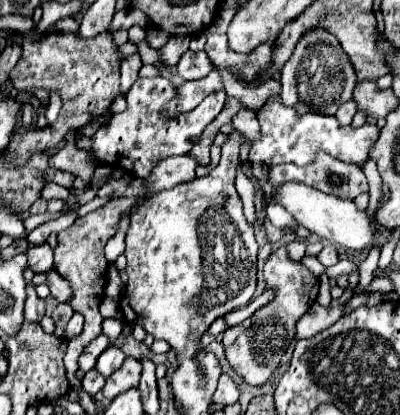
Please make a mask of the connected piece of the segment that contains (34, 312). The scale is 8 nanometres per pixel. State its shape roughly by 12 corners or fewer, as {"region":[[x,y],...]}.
{"region":[[28,285],[24,319],[38,323],[46,303]]}

